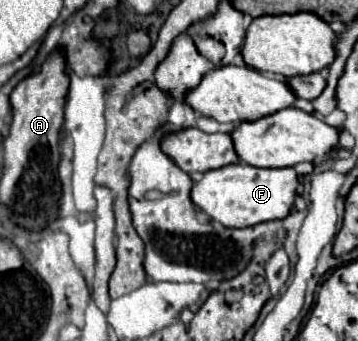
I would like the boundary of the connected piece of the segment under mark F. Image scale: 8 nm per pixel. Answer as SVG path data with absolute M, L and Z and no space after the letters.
M230 163L210 169L194 183L190 197L194 205L204 211L212 221L224 227L252 227L272 219L284 219L290 213L296 197L298 175L294 169L258 169L246 163Z

